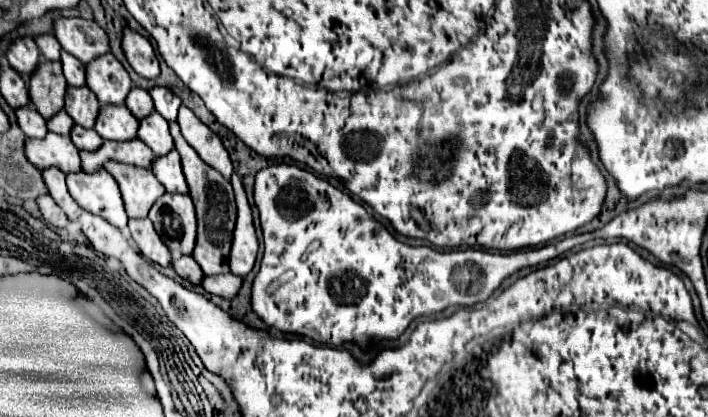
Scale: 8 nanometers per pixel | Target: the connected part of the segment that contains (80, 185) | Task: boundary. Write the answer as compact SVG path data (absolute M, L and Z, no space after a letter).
M100 170L96 174L68 174L66 184L72 198L84 210L104 218L116 228L124 228L128 224L128 216L124 212L124 202L120 198L116 180L106 170Z

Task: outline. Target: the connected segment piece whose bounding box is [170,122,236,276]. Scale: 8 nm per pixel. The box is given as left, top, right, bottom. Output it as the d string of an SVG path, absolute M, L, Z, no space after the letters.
M178 122L170 124L170 132L174 138L176 150L182 156L184 176L190 186L190 198L194 200L196 216L198 216L198 240L196 240L196 248L194 248L192 256L200 264L200 268L206 276L226 274L226 272L230 272L228 254L232 248L232 232L234 232L234 222L236 222L236 202L234 202L232 184L228 180L224 180L224 176L220 176L220 172L208 168L208 164L198 158L196 150L192 150L192 146L188 146L188 142L184 142Z

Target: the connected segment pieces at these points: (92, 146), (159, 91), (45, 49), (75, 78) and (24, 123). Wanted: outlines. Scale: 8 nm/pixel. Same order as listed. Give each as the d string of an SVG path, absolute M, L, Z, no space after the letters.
M74 126L70 138L72 138L72 142L76 144L78 150L88 150L88 152L98 150L102 146L102 142L104 142L100 138L100 134L96 134L96 130L86 130L82 126Z
M152 88L150 90L150 96L154 100L154 106L156 106L156 112L160 112L168 122L176 120L178 116L178 108L182 106L182 100L170 90L170 88Z
M44 34L44 36L38 36L36 38L36 44L42 52L42 56L46 60L60 60L60 52L62 52L62 46L60 42L52 36L52 34Z
M62 52L62 66L64 66L64 76L70 86L84 86L84 64L78 58L72 58L72 54Z
M32 106L22 108L22 110L16 110L16 116L18 116L18 124L20 124L22 132L28 138L44 138L48 134L46 120Z

